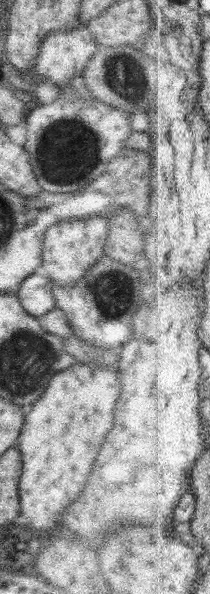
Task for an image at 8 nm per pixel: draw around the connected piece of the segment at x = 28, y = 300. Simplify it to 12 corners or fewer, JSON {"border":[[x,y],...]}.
{"border":[[35,273],[17,292],[25,311],[40,318],[56,306],[50,278]]}

